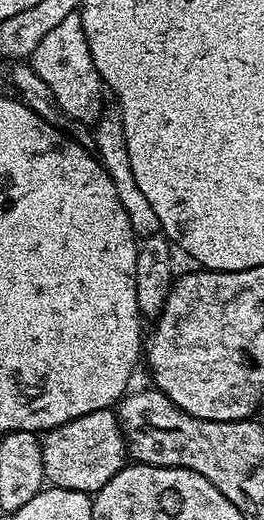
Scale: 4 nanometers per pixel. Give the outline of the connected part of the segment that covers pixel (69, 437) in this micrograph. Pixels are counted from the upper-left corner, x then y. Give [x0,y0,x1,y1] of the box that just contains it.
[41,409,128,494]

